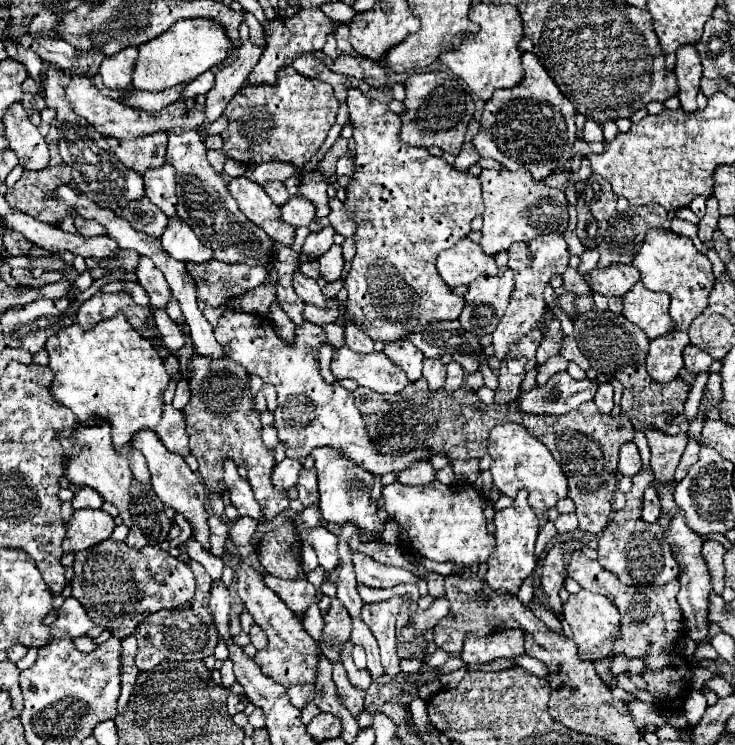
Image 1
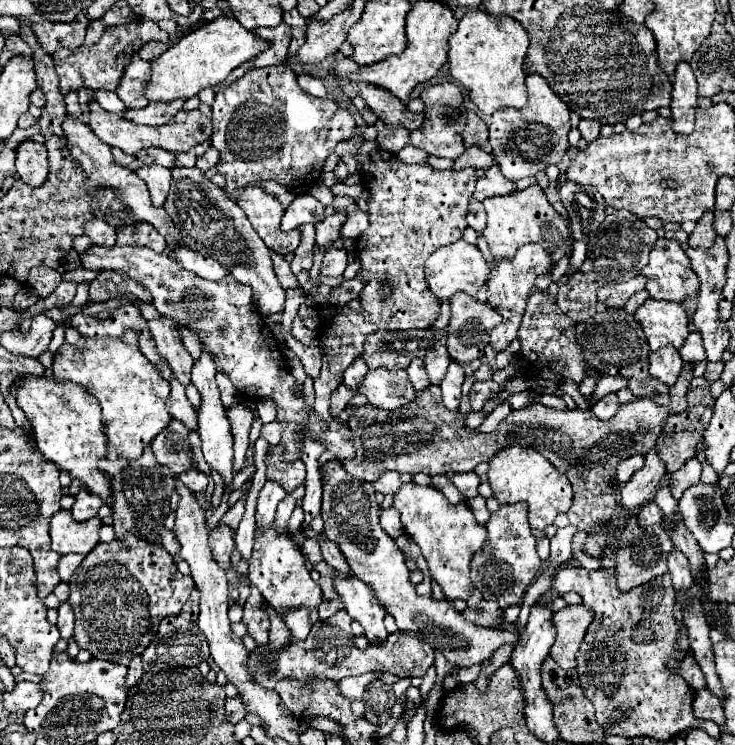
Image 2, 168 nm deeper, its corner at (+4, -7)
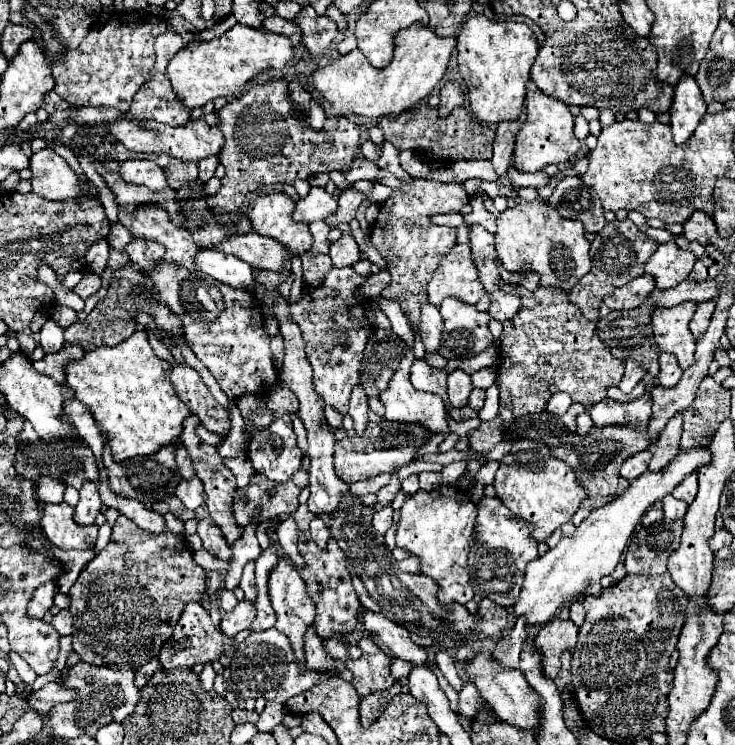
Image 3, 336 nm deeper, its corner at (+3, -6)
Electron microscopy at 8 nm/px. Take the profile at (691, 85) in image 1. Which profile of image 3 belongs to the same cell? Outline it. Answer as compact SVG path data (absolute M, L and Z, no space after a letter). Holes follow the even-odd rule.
M685 74L681 76L679 84L675 86L675 96L671 104L671 128L673 128L673 140L685 142L697 128L701 116L705 114L707 104L703 102L701 90L693 76Z

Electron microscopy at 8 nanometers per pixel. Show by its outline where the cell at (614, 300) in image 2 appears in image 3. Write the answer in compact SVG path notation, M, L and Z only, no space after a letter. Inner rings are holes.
M643 274L639 278L633 278L629 284L613 290L609 296L603 298L603 304L611 310L631 310L643 304L645 296L653 290L653 276Z

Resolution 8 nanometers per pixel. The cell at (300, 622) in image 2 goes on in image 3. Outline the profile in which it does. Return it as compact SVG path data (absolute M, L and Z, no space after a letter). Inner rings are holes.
M309 626L305 630L305 662L311 670L341 670L341 678L352 681L353 675L345 666L335 666L335 662L323 652L321 638L315 628Z

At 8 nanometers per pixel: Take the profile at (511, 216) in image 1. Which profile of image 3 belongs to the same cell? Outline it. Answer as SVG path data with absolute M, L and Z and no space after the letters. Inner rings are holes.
M545 198L519 202L513 208L501 212L497 218L495 248L505 270L517 272L523 264L527 264L529 270L541 274L541 286L569 290L591 270L589 242L585 238L583 224L579 220L567 220L559 216L559 212Z

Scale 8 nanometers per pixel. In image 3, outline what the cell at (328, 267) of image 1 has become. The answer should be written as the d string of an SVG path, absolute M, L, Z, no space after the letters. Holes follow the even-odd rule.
M343 234L341 240L331 244L329 256L333 260L333 266L337 266L337 268L351 266L359 260L359 246L351 234Z

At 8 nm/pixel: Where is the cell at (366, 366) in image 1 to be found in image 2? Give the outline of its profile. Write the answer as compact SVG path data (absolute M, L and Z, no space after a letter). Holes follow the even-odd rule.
M384 367L368 371L364 383L360 385L360 393L368 397L372 407L388 411L396 411L418 397L404 369L388 371Z

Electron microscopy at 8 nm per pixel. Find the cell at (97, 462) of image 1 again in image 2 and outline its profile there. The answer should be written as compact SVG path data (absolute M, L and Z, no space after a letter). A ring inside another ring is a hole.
M22 377L18 381L16 403L26 413L32 423L38 449L48 461L66 469L72 479L80 479L94 495L104 503L110 501L110 477L106 477L98 467L96 459L106 455L106 433L102 431L102 411L96 397L88 395L80 385L60 383L52 377Z

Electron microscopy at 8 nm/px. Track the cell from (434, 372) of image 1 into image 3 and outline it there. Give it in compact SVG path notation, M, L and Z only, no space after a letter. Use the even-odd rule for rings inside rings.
M425 304L421 308L421 326L419 326L421 340L425 344L427 352L437 352L441 344L441 334L443 334L443 318L439 314L439 308L433 304Z

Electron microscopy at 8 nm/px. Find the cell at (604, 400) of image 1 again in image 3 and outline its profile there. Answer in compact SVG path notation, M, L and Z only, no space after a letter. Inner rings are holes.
M645 392L635 402L617 402L611 398L603 398L599 404L591 406L589 416L593 424L607 426L607 424L629 424L629 426L645 426L651 414L651 398Z

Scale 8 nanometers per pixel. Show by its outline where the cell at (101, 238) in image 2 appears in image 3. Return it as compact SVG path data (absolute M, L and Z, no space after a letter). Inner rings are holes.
M121 222L111 224L111 230L107 234L107 242L113 250L123 250L131 238L133 238L133 234L129 234L129 230L125 230L125 226L121 226Z

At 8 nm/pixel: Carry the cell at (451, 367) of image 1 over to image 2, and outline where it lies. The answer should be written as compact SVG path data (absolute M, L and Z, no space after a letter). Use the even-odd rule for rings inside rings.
M452 361L450 367L448 367L448 373L446 377L442 379L440 383L440 389L442 389L442 397L444 397L444 405L450 409L450 411L458 411L458 405L460 405L460 397L462 397L462 383L464 383L464 369L460 363Z

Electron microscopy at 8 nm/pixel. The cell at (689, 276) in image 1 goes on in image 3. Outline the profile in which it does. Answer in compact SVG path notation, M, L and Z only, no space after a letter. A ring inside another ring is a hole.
M667 242L659 244L651 260L645 264L645 272L655 278L657 290L667 290L689 278L695 260L693 254L681 250L675 242Z

